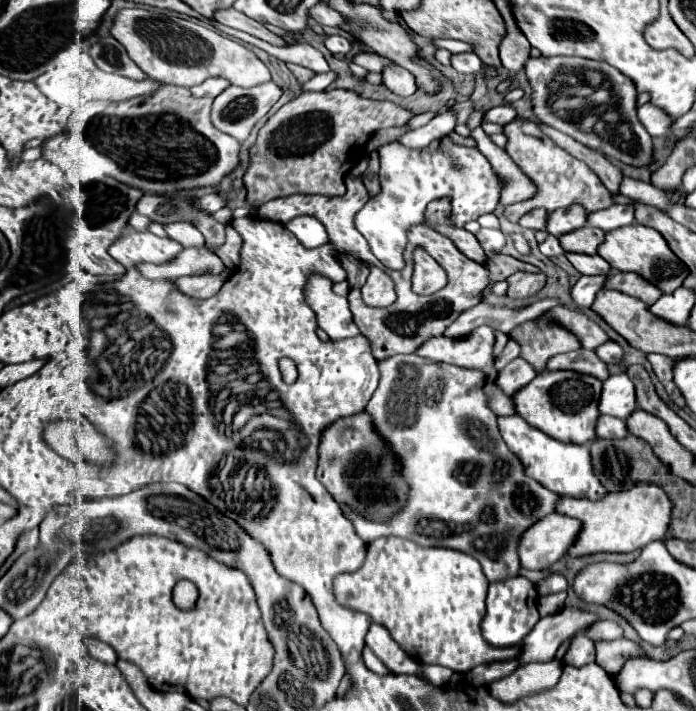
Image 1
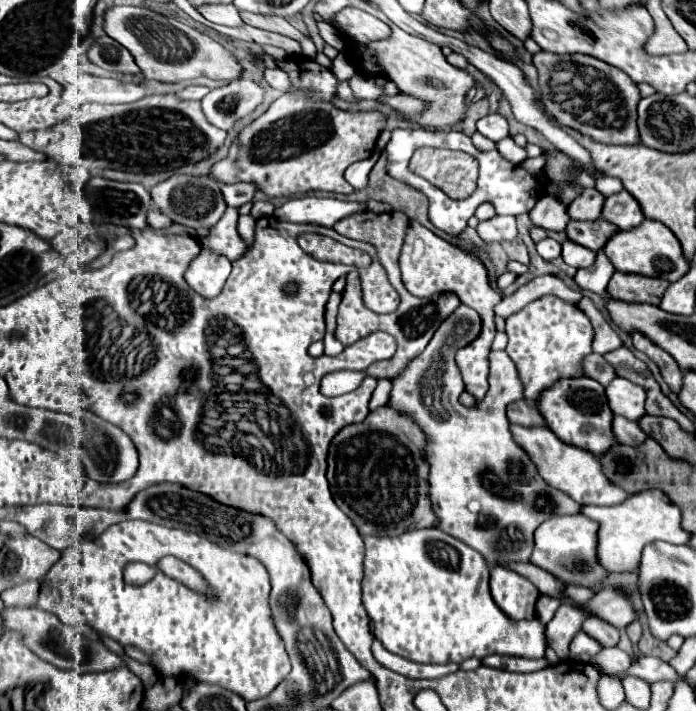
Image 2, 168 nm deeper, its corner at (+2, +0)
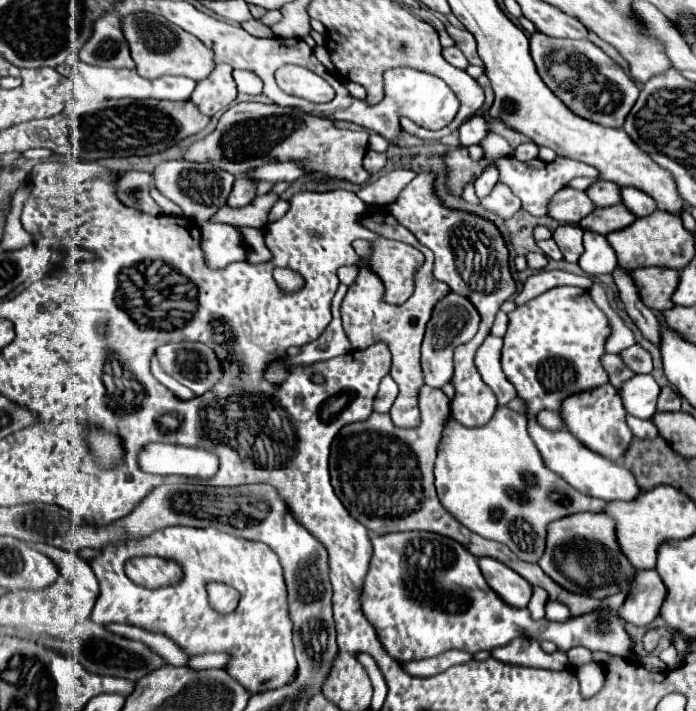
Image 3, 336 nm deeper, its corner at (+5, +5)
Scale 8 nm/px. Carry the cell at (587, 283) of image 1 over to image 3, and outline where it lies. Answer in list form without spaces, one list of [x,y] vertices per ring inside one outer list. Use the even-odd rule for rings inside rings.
[[[583,229],[583,245],[585,245],[585,253],[579,259],[579,265],[585,273],[589,275],[603,275],[603,273],[611,273],[617,265],[617,255],[613,251],[613,247],[609,245],[607,237],[601,233],[593,233],[589,229]]]

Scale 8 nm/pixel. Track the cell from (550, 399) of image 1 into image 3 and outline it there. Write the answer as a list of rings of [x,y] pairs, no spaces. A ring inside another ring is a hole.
[[[603,385],[579,395],[573,395],[569,399],[563,401],[563,409],[561,409],[561,417],[567,425],[567,429],[589,449],[601,453],[603,457],[611,459],[611,461],[619,461],[623,459],[633,433],[625,423],[625,407],[621,401],[619,391],[613,385]]]

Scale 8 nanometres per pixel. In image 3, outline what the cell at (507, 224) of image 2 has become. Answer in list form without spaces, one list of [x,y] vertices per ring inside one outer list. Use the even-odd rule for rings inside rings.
[[[497,183],[495,189],[481,199],[483,207],[495,211],[497,215],[509,219],[513,217],[519,209],[521,209],[521,201],[517,201],[517,197],[513,195],[513,191],[505,185],[505,183]]]

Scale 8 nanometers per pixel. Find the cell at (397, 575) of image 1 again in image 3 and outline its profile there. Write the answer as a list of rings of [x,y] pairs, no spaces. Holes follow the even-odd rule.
[[[407,531],[407,533],[373,535],[371,543],[373,543],[373,559],[361,589],[361,611],[369,619],[369,623],[377,629],[383,647],[391,653],[391,657],[401,661],[401,666],[410,675],[425,677],[429,673],[427,659],[431,658],[428,657],[435,657],[447,649],[461,649],[469,653],[477,653],[483,649],[491,651],[495,647],[507,645],[513,637],[521,635],[539,641],[549,640],[557,645],[559,651],[569,651],[571,647],[581,645],[591,651],[605,651],[619,657],[639,659],[639,655],[635,653],[635,641],[627,633],[625,621],[615,611],[609,609],[591,611],[579,617],[569,617],[563,623],[534,621],[527,609],[513,609],[511,605],[505,605],[505,601],[501,601],[497,593],[493,593],[493,589],[489,589],[489,585],[485,583],[477,565],[477,557],[469,555],[469,551],[463,545],[459,545],[449,537],[427,531]]]

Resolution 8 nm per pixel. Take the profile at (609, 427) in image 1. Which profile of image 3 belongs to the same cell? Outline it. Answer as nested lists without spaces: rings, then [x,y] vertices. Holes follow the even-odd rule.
[[[627,415],[627,425],[629,425],[629,429],[633,431],[633,435],[637,439],[655,439],[655,437],[659,437],[659,431],[653,425],[653,421],[641,421],[633,415]]]

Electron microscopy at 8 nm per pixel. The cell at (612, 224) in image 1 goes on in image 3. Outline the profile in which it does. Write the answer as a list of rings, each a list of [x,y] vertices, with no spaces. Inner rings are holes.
[[[623,187],[621,197],[623,197],[623,203],[627,205],[627,209],[637,217],[647,217],[657,209],[655,199],[651,199],[647,193],[643,193],[635,187]]]

